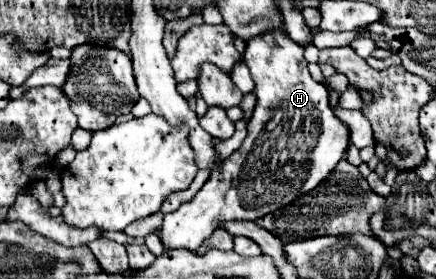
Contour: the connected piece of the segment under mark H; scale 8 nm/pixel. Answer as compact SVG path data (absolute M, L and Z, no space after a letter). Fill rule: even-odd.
M284 27L250 39L242 59L256 83L254 93L258 97L248 135L242 147L224 159L222 169L204 183L194 199L164 217L158 235L168 251L196 251L226 221L256 221L290 205L302 193L320 185L336 163L344 159L350 131L332 113L326 87L312 79L304 49L288 37Z

